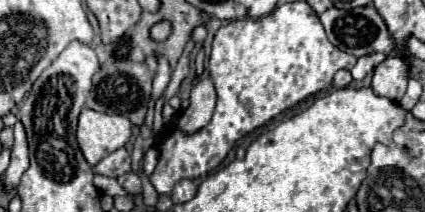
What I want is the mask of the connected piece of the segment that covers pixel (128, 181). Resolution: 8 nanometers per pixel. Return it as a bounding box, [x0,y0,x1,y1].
[117,172,141,194]

